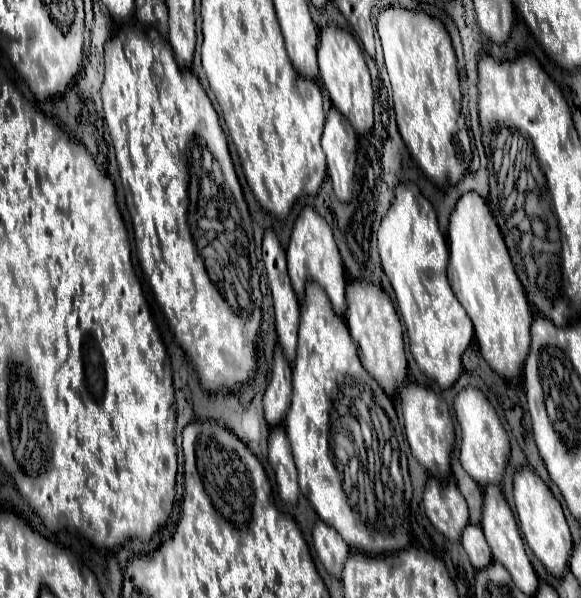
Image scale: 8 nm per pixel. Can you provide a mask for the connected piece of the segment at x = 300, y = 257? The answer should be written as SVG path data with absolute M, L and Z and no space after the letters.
M313 206L303 208L299 218L295 220L295 226L291 232L291 242L287 246L287 268L289 268L291 282L293 282L293 290L297 292L299 298L305 292L305 282L315 280L327 292L329 300L333 302L335 312L337 314L345 312L347 278L345 278L343 264L341 264L341 256L339 256L339 250L337 250L337 244L335 244L335 238L333 238L329 224L325 222L325 218L321 214L317 214L317 210Z

